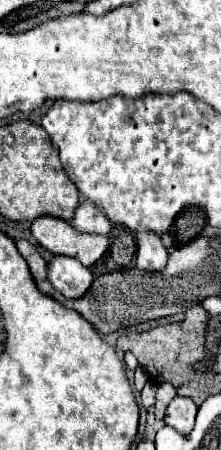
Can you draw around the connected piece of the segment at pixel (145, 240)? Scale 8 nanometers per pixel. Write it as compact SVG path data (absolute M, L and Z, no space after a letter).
M137 234L137 260L135 266L139 270L159 272L167 266L167 250L159 236L153 234Z

